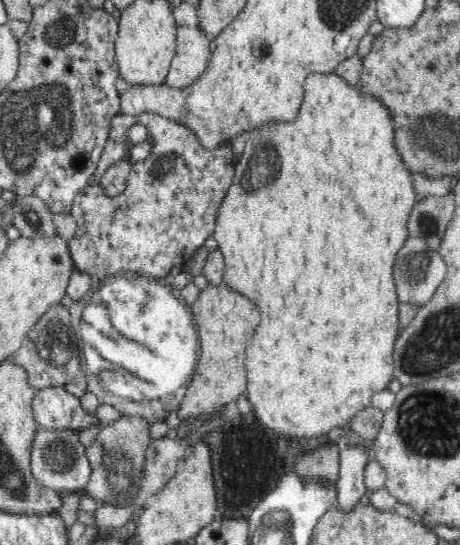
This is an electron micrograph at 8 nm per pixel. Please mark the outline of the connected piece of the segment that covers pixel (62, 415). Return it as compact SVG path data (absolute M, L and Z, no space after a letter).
M59 386L36 390L32 414L39 427L45 430L89 429L99 423L95 413L87 413L75 394Z

